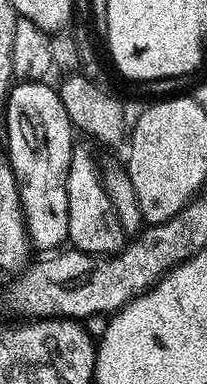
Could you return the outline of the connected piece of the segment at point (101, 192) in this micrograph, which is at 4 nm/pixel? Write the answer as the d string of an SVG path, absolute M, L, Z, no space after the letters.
M81 148L74 149L67 172L67 228L72 249L82 250L84 254L116 254L127 241L119 216L115 216L115 208L111 208L111 200L107 200L107 192L101 187L98 163L93 163L92 156Z

